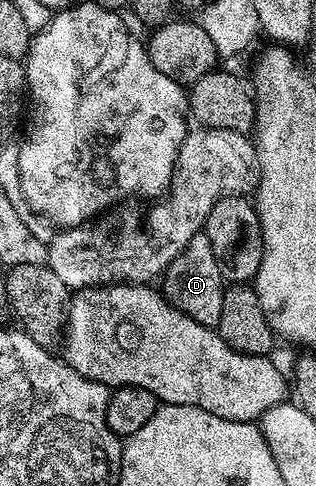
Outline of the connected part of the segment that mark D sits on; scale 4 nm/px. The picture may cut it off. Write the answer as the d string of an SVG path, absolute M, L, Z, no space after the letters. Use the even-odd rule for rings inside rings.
M200 231L184 246L184 250L170 264L164 273L166 285L160 291L174 307L179 308L188 318L200 322L206 328L217 329L220 314L224 310L224 294L227 285L222 278L222 264L212 250L205 231Z

